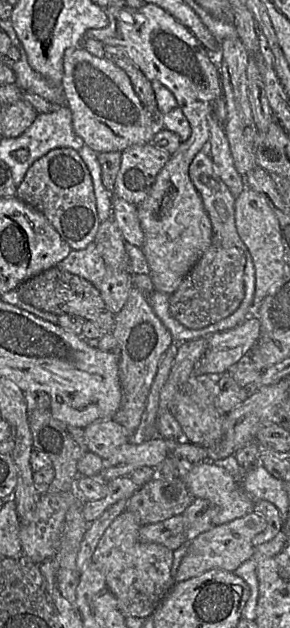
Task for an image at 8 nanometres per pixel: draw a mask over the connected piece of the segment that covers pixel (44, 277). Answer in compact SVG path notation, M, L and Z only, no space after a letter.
M57 267L43 271L25 282L16 289L21 301L40 311L56 316L74 315L94 323L104 333L109 333L115 323L115 314L108 310L99 291L89 281L62 271Z

